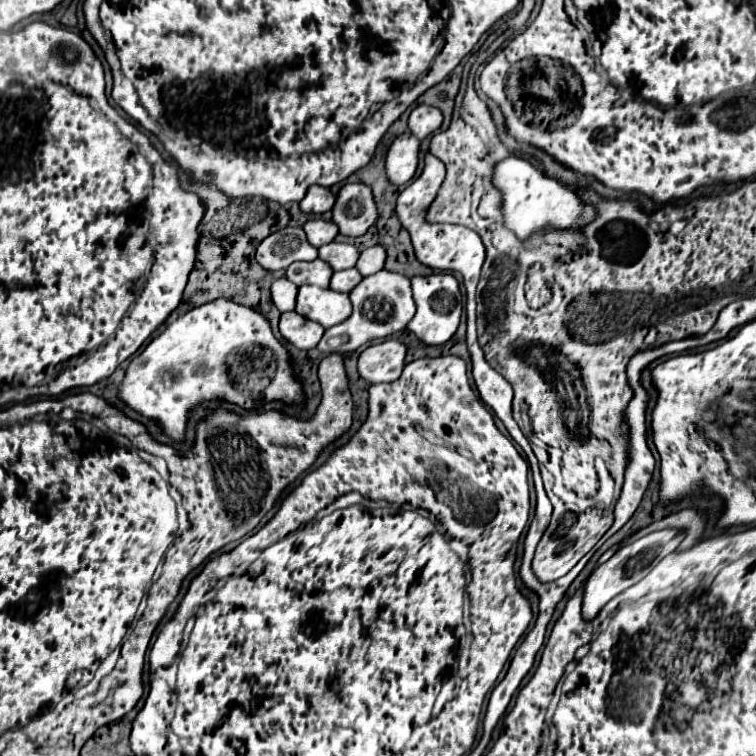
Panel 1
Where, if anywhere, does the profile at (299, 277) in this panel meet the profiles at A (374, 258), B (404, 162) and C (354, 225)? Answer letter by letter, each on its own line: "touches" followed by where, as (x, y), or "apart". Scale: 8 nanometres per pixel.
A: apart
B: apart
C: apart

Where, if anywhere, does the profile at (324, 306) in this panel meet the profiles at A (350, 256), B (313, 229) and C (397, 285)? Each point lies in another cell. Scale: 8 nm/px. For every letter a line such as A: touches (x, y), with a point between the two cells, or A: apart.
A: apart
B: apart
C: touches (348, 317)

